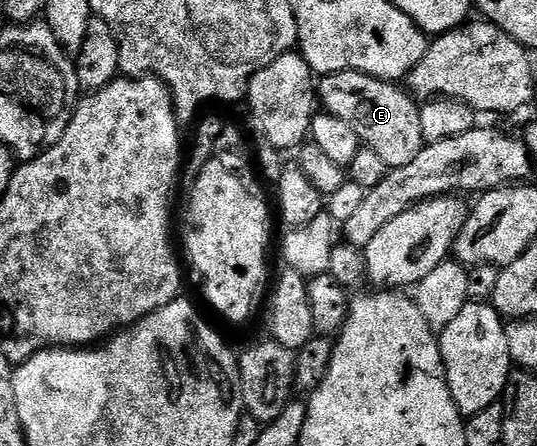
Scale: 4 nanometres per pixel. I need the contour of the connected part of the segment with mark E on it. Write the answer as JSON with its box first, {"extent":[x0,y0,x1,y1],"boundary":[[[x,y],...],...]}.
{"extent":[319,71,427,169],"boundary":[[[340,71],[320,80],[319,103],[328,114],[339,117],[339,121],[347,121],[362,144],[375,149],[390,169],[415,161],[425,148],[427,140],[423,131],[422,104],[396,82],[376,79],[358,71]]]}

